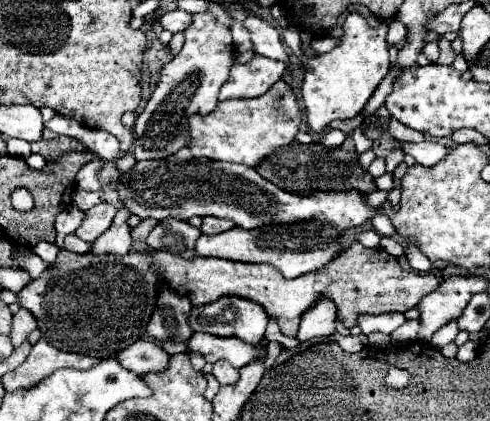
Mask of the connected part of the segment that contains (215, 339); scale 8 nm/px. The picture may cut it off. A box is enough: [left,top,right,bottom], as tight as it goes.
[185,332,267,368]

